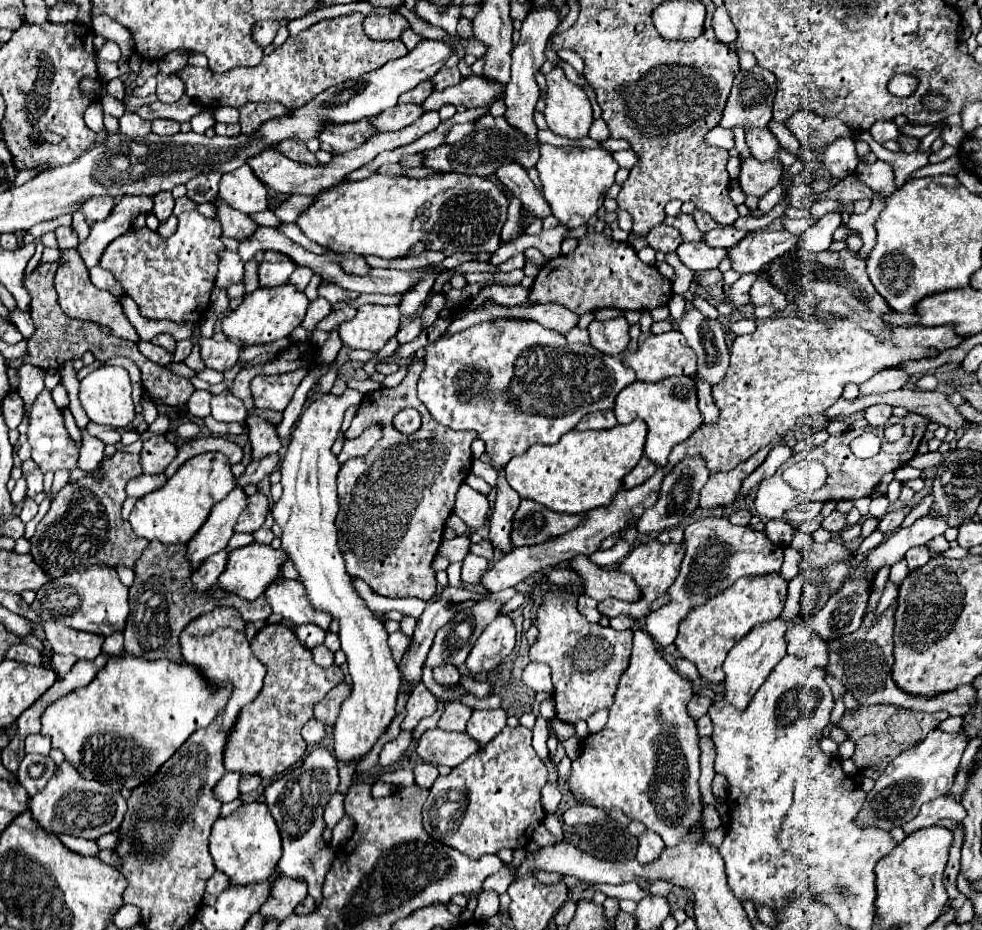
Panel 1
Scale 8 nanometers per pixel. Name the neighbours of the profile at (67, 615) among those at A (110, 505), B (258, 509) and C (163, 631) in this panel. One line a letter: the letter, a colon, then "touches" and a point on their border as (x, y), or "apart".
A: touches (84, 570)
B: apart
C: touches (129, 610)

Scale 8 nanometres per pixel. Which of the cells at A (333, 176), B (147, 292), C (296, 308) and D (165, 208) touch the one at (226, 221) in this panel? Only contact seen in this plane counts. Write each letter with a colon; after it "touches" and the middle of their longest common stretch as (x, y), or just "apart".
A: apart
B: touches (221, 226)
C: apart
D: apart

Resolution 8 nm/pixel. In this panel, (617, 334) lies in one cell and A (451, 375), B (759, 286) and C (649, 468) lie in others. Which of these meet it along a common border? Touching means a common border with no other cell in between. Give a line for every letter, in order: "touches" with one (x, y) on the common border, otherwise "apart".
A: touches (603, 351)
B: apart
C: apart

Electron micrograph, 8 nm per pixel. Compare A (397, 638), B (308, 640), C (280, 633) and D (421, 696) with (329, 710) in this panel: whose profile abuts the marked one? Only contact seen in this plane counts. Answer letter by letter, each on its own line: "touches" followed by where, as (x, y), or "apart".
A: apart
B: apart
C: touches (324, 696)
D: apart

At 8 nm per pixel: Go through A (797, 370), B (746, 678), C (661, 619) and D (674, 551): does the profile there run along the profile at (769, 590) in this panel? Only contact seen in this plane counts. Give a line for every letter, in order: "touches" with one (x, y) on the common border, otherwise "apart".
A: apart
B: touches (739, 641)
C: touches (719, 593)
D: apart

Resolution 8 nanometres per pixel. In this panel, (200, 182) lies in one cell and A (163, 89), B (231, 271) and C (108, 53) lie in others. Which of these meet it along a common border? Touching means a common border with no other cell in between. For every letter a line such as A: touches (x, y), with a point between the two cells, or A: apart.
A: apart
B: apart
C: apart

